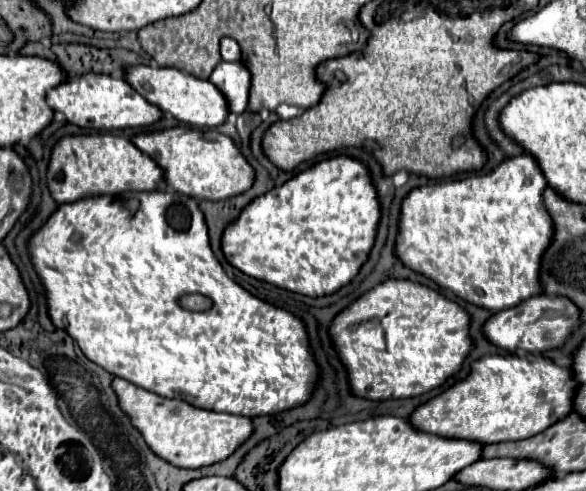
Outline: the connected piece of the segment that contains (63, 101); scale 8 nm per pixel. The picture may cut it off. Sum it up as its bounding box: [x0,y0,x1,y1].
[48,73,164,131]

